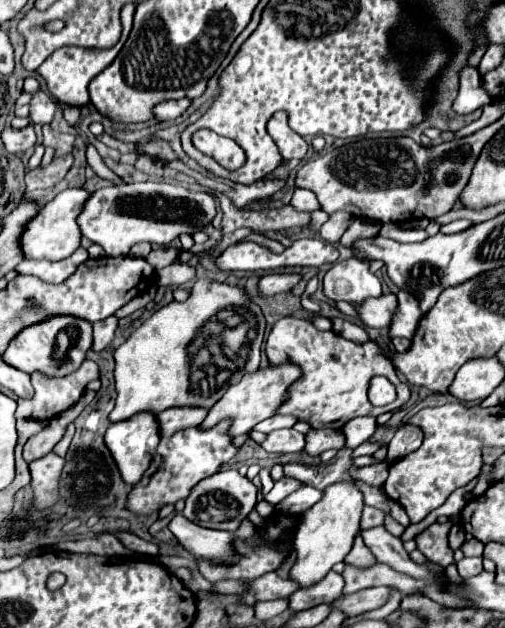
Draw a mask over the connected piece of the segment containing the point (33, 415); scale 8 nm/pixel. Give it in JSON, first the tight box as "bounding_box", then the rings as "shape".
{"bounding_box":[16,361,98,419],"shape":[[[84,361],[78,371],[60,379],[48,379],[46,375],[32,375],[34,397],[18,399],[16,417],[26,419],[52,419],[60,411],[68,409],[80,399],[86,385],[98,379],[98,365],[94,361]]]}

